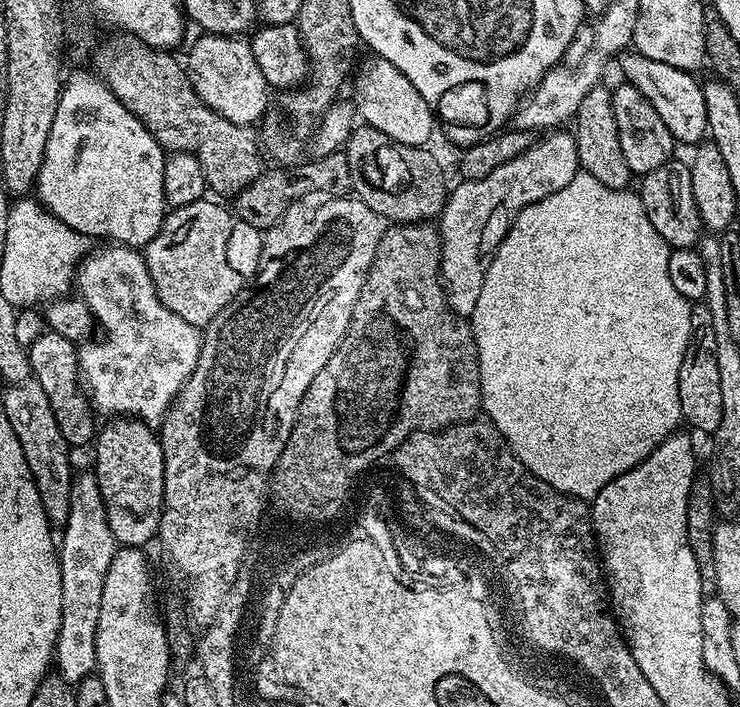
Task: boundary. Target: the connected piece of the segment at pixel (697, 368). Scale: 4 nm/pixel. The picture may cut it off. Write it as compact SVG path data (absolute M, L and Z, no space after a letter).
M704 302L692 304L692 337L682 362L682 370L678 370L678 398L680 399L680 415L689 429L697 428L700 432L712 434L718 430L722 419L721 375L718 374L718 360L715 357L714 326L711 325L710 310Z

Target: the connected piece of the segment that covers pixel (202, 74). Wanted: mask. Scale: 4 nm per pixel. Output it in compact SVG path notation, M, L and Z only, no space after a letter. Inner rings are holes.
M200 34L184 58L185 72L192 89L204 105L210 106L235 125L255 125L261 121L270 106L270 89L254 60L253 50L235 37Z

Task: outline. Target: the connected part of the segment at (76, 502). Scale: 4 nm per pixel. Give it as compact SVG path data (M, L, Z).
M87 470L75 477L72 485L72 505L68 523L58 540L60 573L62 574L62 618L58 626L55 671L66 683L75 685L82 678L96 672L96 639L98 638L98 614L102 611L102 585L106 582L106 570L114 558L118 543L107 521L106 506L99 492L96 474Z

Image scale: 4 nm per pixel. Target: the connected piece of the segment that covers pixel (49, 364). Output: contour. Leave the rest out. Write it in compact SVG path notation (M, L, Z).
M45 330L26 349L31 379L36 380L38 386L42 386L43 393L50 400L62 438L73 449L80 448L83 444L91 445L98 432L98 423L96 424L97 417L87 395L82 394L77 345L62 334Z

